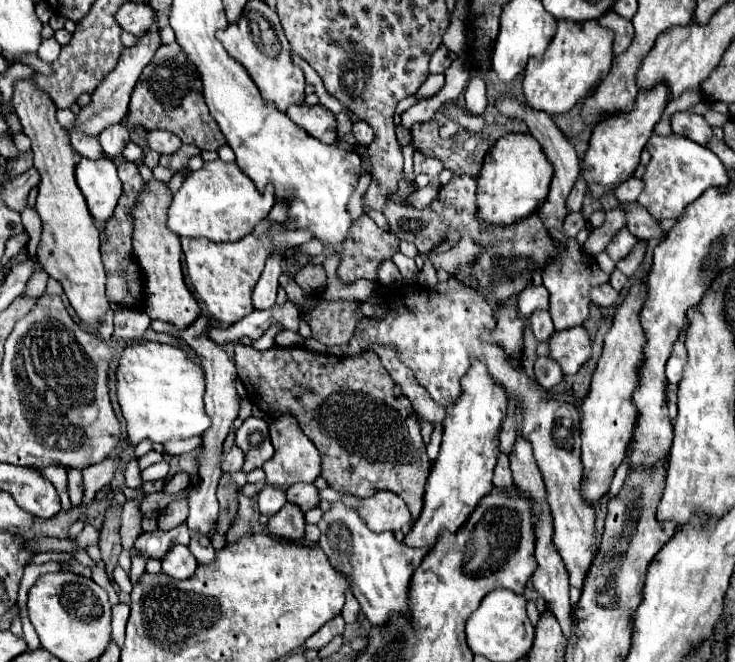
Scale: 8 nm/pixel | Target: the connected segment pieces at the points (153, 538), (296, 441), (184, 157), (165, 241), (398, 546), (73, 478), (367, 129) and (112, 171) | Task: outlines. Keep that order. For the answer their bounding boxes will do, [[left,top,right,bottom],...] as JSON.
[[130,523,190,559],[264,415,322,485],[159,145,200,171],[132,179,200,329],[318,499,430,625],[68,469,84,507],[352,121,374,145],[76,157,122,221]]

